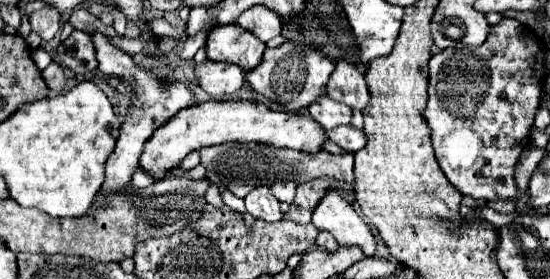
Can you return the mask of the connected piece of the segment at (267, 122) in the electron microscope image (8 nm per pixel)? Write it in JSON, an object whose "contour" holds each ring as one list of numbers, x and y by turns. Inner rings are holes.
{"contour":[[225,100,225,102,201,102,187,110,175,114,167,124,157,128,147,140,139,164,155,174,163,176,165,170,179,166,179,162,193,150,225,142,265,142,267,146,291,148,301,152,319,152,327,140,323,126,319,126,311,116,295,112,271,110,263,102,253,100]]}

